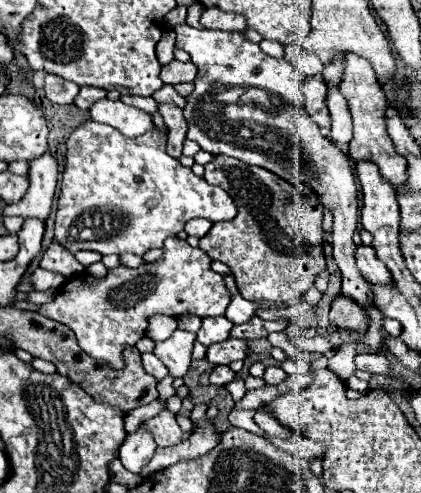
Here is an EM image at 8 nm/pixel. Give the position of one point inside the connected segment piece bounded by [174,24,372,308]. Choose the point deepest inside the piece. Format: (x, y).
(284, 140)

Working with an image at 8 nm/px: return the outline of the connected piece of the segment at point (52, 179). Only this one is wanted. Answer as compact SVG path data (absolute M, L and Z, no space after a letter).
M50 152L30 162L28 180L30 180L30 188L26 196L16 204L7 205L3 214L20 216L20 218L38 218L46 222L58 182L58 166Z

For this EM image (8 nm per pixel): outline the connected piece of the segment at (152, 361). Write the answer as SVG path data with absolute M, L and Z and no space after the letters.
M152 352L142 354L142 366L144 366L144 370L146 370L148 374L152 374L156 380L162 380L162 378L168 376L168 370L164 368L164 364L162 364Z

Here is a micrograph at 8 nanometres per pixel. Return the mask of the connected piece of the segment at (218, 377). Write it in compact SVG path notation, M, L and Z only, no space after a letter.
M216 366L212 370L212 374L210 374L210 384L214 384L214 386L226 386L228 382L234 380L234 376L236 374L232 372L230 366Z

